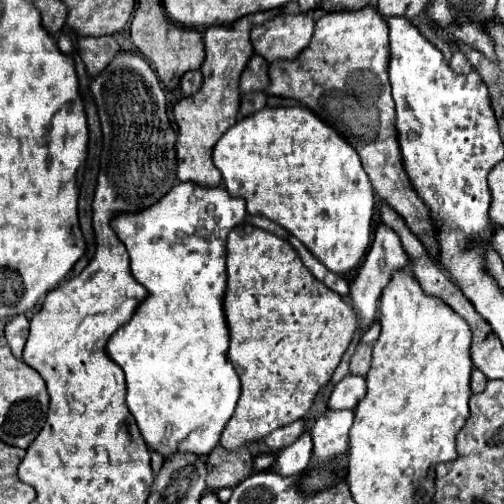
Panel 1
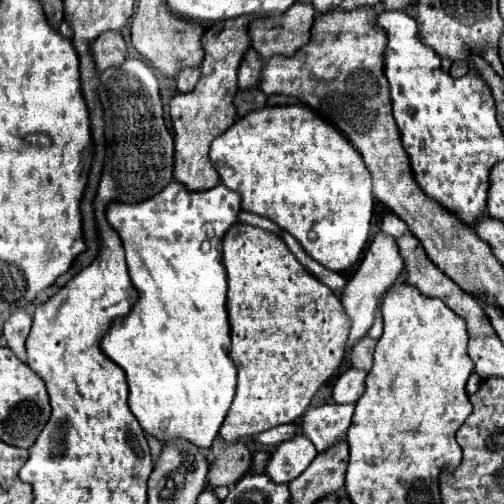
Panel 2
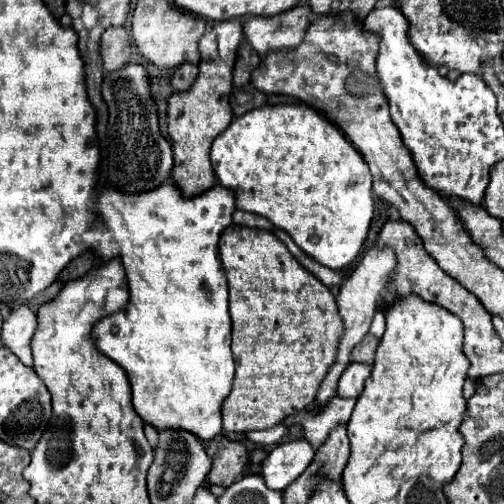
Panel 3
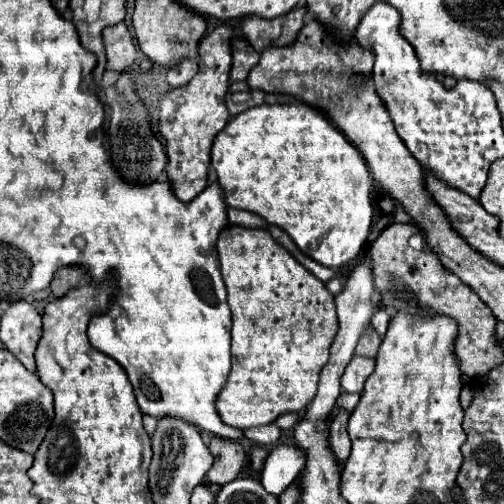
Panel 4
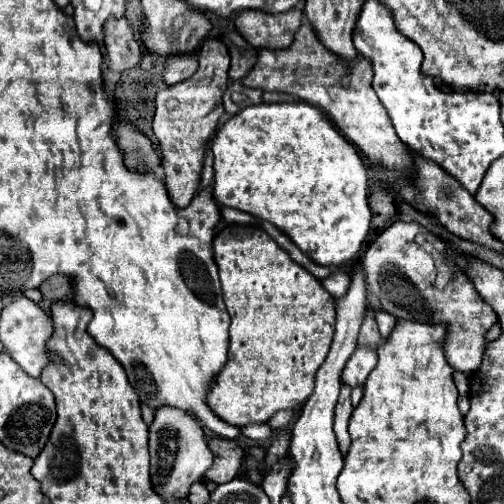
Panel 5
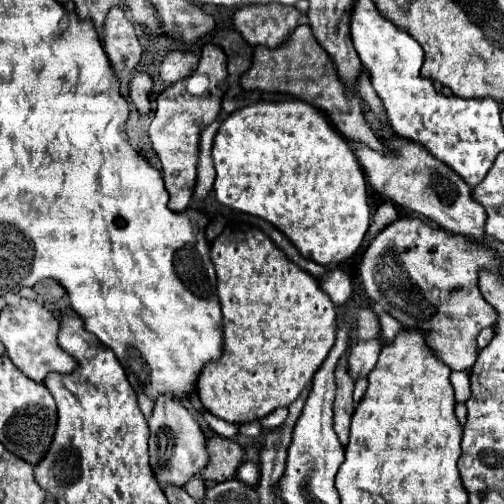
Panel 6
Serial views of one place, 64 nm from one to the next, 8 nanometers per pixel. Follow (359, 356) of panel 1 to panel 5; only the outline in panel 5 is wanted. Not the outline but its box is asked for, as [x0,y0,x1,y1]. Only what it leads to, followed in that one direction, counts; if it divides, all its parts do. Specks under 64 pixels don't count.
[358,310,382,348]

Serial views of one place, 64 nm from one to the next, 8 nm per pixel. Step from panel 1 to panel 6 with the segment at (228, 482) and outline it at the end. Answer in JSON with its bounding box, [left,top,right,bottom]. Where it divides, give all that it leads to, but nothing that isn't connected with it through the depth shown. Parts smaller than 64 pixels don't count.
[200,436,242,482]

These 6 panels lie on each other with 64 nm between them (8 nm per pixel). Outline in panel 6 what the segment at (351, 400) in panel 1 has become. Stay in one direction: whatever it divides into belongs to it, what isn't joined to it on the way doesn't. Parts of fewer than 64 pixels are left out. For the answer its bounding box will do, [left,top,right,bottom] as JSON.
[348,338,382,380]

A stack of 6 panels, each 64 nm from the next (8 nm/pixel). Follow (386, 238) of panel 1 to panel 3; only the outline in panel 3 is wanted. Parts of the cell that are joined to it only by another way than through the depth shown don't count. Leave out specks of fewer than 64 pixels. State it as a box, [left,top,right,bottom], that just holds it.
[316,246,396,408]

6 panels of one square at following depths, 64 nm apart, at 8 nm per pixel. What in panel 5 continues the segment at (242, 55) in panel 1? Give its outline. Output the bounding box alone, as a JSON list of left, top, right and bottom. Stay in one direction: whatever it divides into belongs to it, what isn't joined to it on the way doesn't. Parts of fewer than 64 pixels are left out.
[152,40,230,208]

